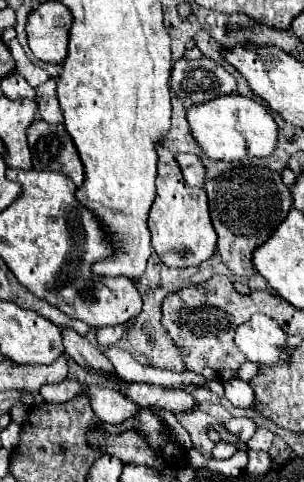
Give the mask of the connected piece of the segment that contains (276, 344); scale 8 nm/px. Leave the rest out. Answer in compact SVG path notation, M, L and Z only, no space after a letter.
M256 314L248 322L240 324L240 328L236 328L234 342L244 356L256 364L278 364L288 358L288 352L284 350L288 348L286 334L264 314Z

